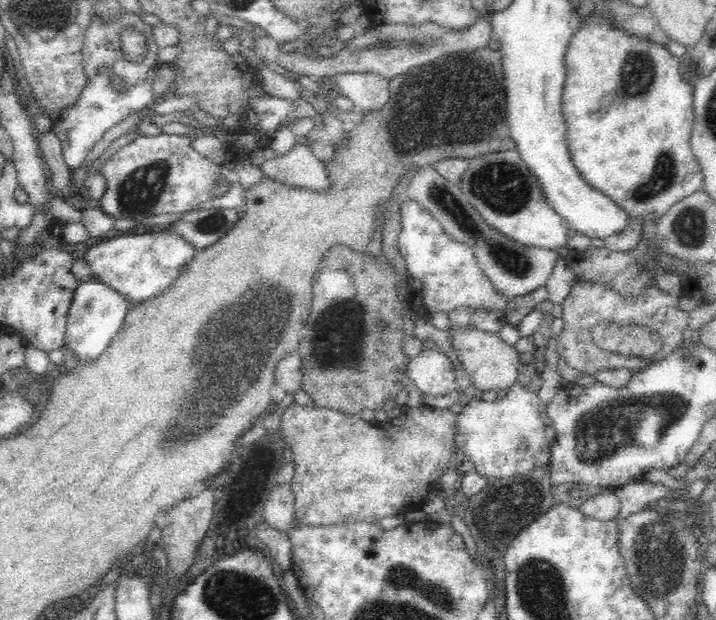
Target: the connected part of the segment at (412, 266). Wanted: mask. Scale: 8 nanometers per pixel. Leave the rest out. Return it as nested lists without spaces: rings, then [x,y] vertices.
[[[402,198],[400,214],[402,231],[397,248],[406,262],[411,291],[407,307],[411,312],[443,319],[459,307],[505,311],[509,300],[494,289],[468,245],[450,239],[434,215],[414,200]]]

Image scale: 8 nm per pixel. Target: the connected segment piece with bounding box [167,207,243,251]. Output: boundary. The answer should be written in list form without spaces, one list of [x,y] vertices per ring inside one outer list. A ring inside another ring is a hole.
[[[239,207],[190,210],[167,228],[174,229],[178,235],[190,240],[199,251],[230,234],[230,230],[234,230],[234,226],[238,226],[238,222],[242,220],[242,213]]]

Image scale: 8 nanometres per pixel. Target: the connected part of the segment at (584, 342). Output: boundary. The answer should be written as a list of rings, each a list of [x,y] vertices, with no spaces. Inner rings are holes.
[[[575,282],[570,289],[568,296],[561,303],[562,317],[564,326],[561,333],[556,339],[556,351],[565,362],[575,368],[580,373],[593,375],[600,368],[627,368],[628,370],[638,370],[648,366],[651,360],[662,360],[666,358],[680,342],[682,342],[682,332],[688,328],[688,316],[686,312],[679,309],[678,298],[673,298],[666,294],[660,288],[654,287],[648,290],[640,299],[633,300],[630,297],[618,295],[612,289],[604,287],[594,282]],[[601,321],[610,321],[614,323],[648,325],[650,328],[657,330],[662,339],[662,348],[655,352],[652,358],[642,360],[636,356],[619,355],[602,350],[590,336],[592,326]]]

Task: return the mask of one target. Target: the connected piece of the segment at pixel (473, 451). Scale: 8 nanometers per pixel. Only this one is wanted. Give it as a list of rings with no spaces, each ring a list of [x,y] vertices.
[[[516,380],[501,393],[468,398],[465,403],[464,410],[454,415],[454,449],[474,464],[474,470],[488,478],[492,476],[506,478],[516,474],[526,474],[528,470],[534,468],[535,456],[548,444],[544,435],[547,426],[544,425],[544,416],[542,416],[542,403],[534,391],[520,385]]]

